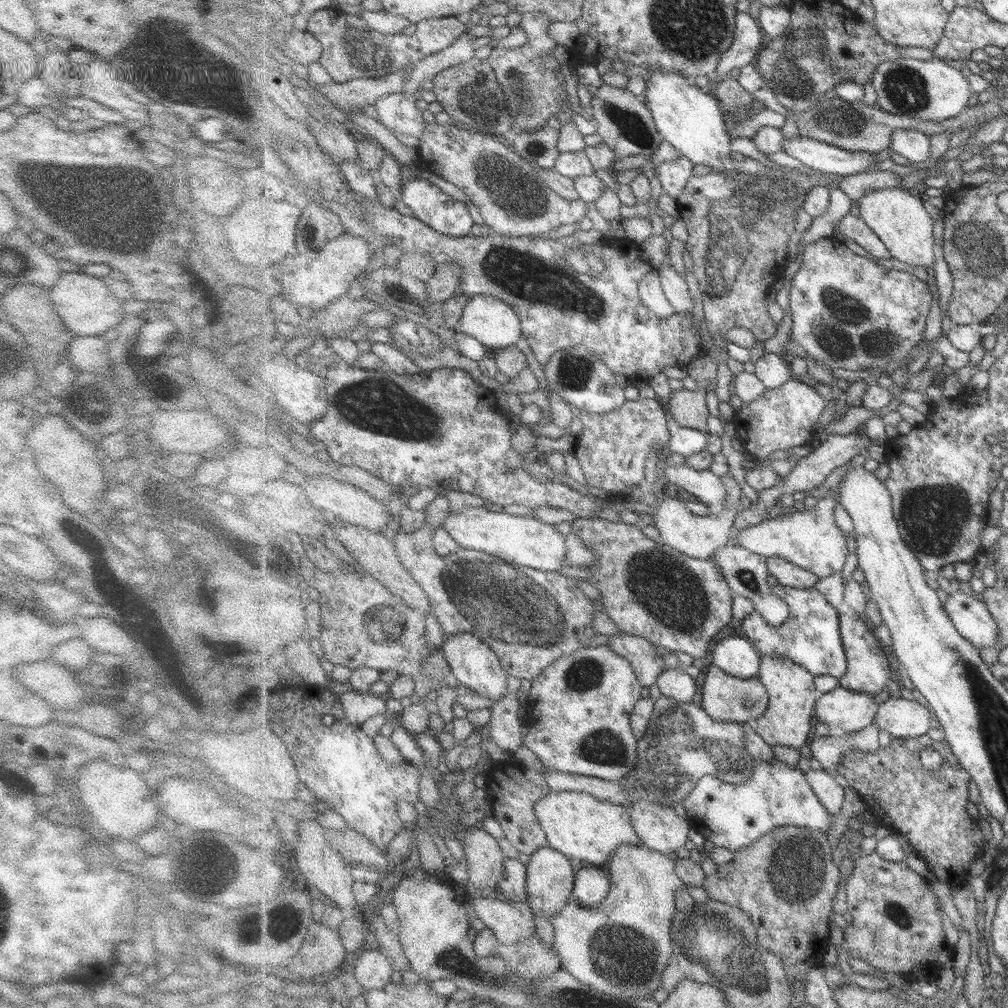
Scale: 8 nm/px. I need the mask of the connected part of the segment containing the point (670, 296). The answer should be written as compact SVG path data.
M670 265L660 270L660 276L667 300L673 306L675 313L687 314L692 312L693 296L689 292L685 278L679 272L675 272Z

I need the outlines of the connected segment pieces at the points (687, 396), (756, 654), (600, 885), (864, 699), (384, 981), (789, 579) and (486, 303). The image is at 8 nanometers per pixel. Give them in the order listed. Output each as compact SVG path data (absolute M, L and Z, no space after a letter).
M676 390L670 394L668 408L679 426L693 428L708 434L709 408L707 408L707 390Z
M729 636L719 640L712 651L713 664L737 678L760 676L762 654L747 637Z
M582 868L576 873L572 896L581 906L589 909L603 902L612 885L610 876L599 868Z
M843 686L820 695L816 717L833 733L860 732L876 721L881 698Z
M368 947L358 955L351 980L363 986L364 992L380 989L391 982L393 970L391 961L381 951Z
M769 557L770 574L783 586L813 589L819 577L781 557Z
M493 295L471 297L453 330L474 336L492 351L513 346L524 337L517 312Z

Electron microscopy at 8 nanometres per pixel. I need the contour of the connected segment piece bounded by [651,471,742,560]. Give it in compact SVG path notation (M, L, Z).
M727 471L722 481L728 490L728 502L726 506L718 513L711 515L697 515L689 510L685 503L679 499L665 497L657 500L657 505L653 505L654 511L651 517L654 519L654 525L659 532L659 541L665 546L673 547L691 558L709 559L717 554L720 548L731 544L731 538L736 528L736 516L741 510L739 500L741 500L741 488L735 477Z

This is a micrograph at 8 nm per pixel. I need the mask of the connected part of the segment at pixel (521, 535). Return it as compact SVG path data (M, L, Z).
M466 506L463 510L450 512L442 527L461 548L482 550L513 565L557 572L563 567L563 560L567 556L565 537L553 525L535 517L513 516L505 511L492 512L487 507Z

